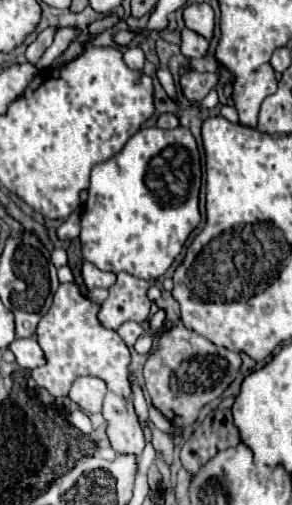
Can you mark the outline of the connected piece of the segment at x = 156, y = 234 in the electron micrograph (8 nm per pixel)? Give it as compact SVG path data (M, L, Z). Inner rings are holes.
M145 127L139 129L121 153L113 155L111 159L99 163L91 171L91 185L89 185L89 199L83 209L81 217L81 251L83 257L99 267L101 271L111 273L131 273L141 279L157 279L163 275L175 257L181 253L187 237L197 227L199 215L199 187L201 187L201 165L199 165L199 151L195 137L187 127L175 129L159 129L159 127ZM171 147L171 157L161 159L163 149Z

